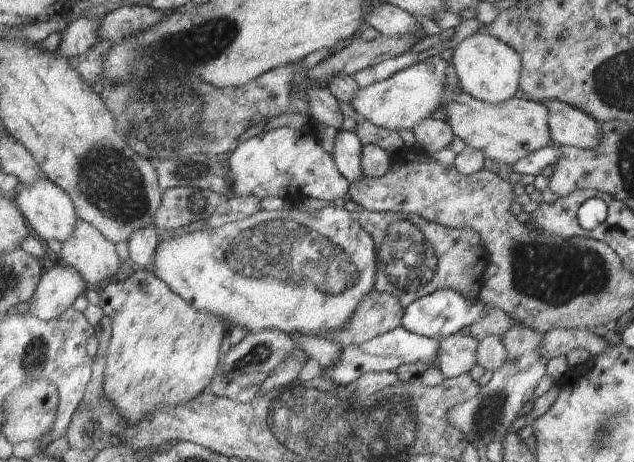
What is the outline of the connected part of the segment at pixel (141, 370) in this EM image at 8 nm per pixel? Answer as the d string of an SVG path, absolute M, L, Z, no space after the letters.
M149 270L137 272L121 282L107 283L100 291L98 306L112 322L112 337L105 357L105 395L123 414L129 426L141 424L141 420L151 416L157 408L187 405L209 389L217 373L223 337L229 329L224 320L201 312Z

